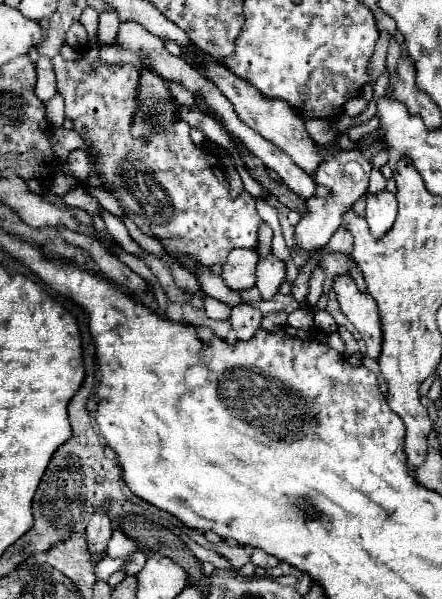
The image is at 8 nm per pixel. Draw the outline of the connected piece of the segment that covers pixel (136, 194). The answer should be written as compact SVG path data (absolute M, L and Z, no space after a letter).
M80 54L76 60L54 56L52 64L58 82L56 90L66 104L66 118L74 122L74 130L88 144L102 186L118 200L126 216L144 234L160 240L160 244L168 252L176 256L190 254L204 266L224 264L230 250L254 248L258 244L258 224L262 222L262 218L256 212L252 196L244 192L238 198L230 198L230 186L224 176L224 170L222 166L214 166L220 164L220 160L204 146L198 146L190 140L190 126L186 122L176 120L176 124L164 128L152 126L146 138L132 136L130 126L138 112L140 94L140 70L134 64L106 64L102 60L88 62L84 54Z

